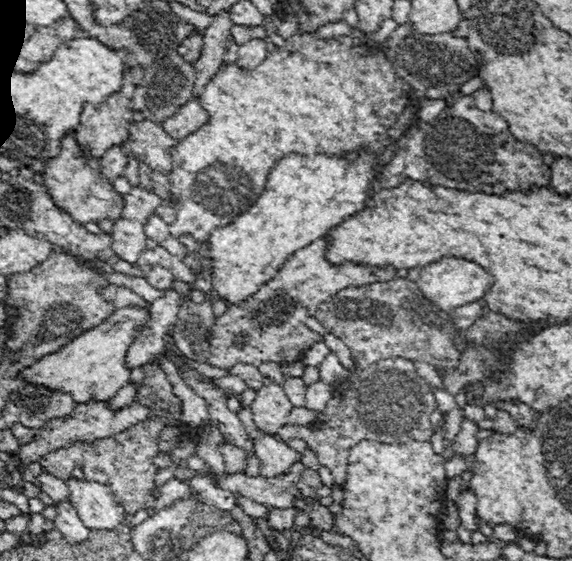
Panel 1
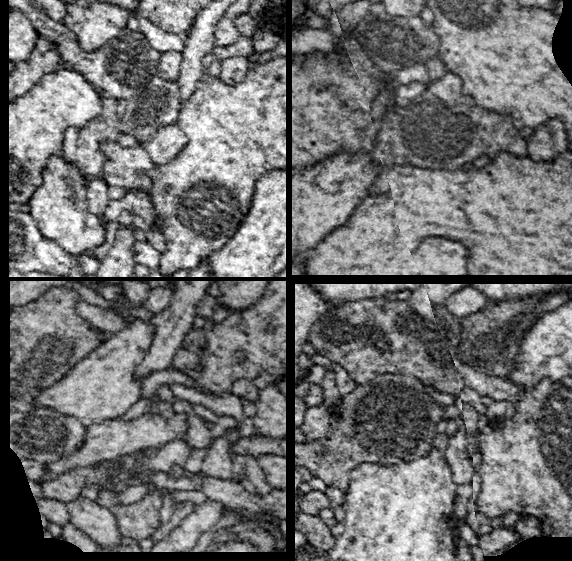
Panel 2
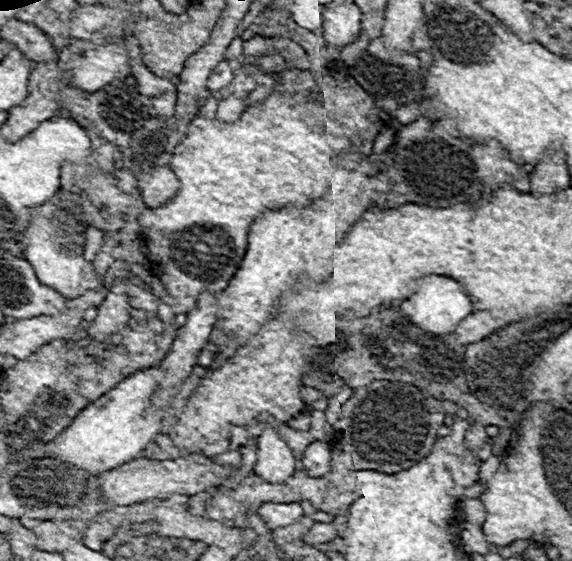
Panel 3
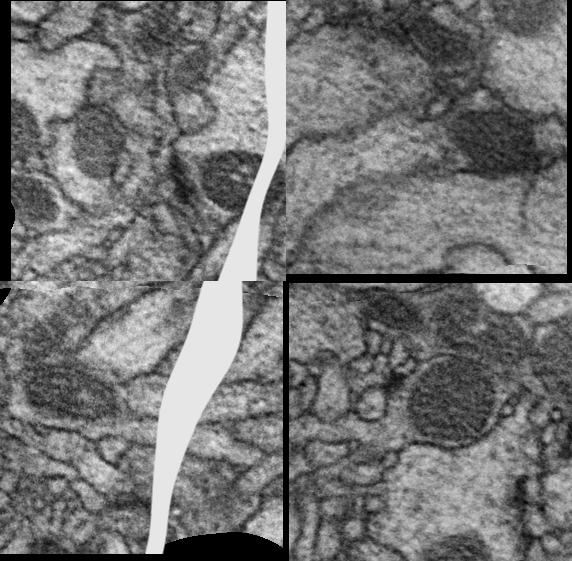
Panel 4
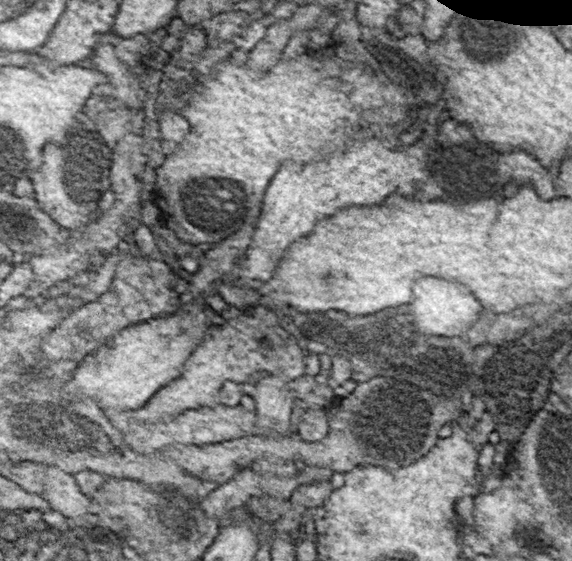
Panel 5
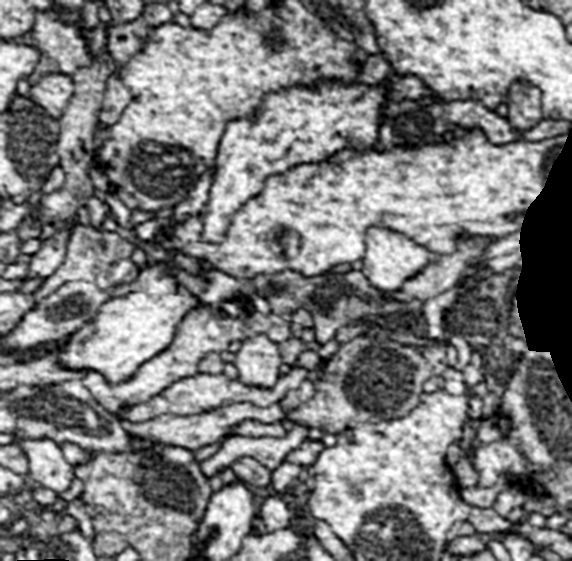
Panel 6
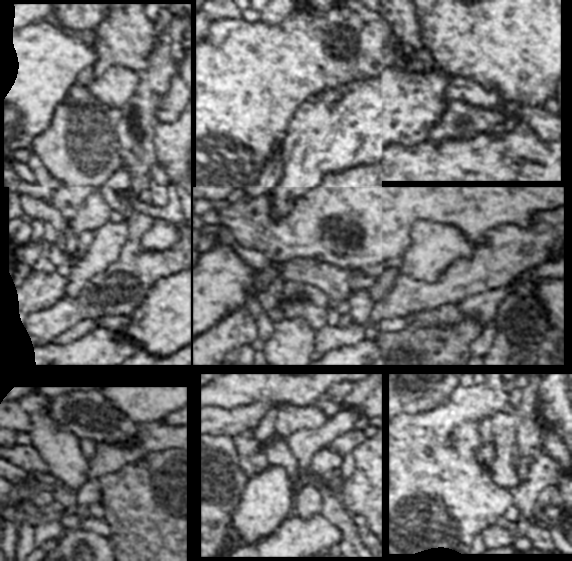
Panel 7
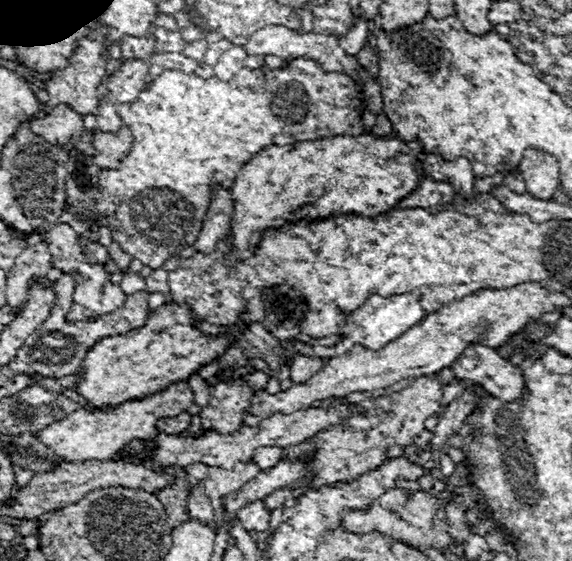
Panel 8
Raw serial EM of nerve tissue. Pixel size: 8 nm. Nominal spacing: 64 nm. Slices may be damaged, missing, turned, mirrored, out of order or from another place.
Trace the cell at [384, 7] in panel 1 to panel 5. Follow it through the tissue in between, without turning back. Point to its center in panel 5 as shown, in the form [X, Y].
[373, 9]

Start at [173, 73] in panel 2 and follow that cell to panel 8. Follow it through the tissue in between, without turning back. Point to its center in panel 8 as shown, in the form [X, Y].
[141, 47]

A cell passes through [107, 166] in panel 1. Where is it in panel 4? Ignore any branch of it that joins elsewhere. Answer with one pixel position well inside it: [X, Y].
[125, 160]

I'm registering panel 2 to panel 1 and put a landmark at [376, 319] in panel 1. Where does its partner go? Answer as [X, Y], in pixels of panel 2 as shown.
[372, 338]

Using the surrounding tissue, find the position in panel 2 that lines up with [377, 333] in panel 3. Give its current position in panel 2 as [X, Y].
[381, 326]

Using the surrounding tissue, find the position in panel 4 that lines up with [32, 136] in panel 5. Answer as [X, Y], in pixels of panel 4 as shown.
[38, 110]

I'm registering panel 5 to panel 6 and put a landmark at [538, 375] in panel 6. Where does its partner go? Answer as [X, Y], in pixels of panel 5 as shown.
[552, 427]

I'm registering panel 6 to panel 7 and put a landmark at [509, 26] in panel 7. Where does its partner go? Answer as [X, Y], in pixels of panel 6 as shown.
[459, 27]

